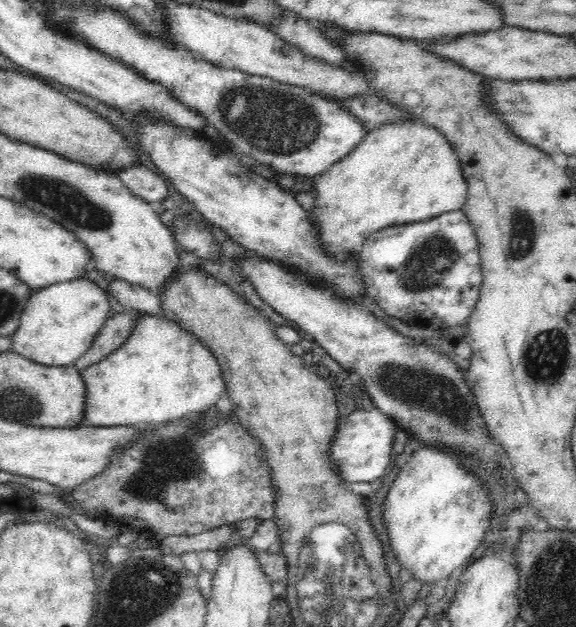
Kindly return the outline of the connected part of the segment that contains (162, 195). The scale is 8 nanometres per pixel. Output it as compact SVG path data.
M139 164L125 169L119 168L114 173L135 196L144 198L155 210L161 200L167 198L170 190L168 181L145 166Z

